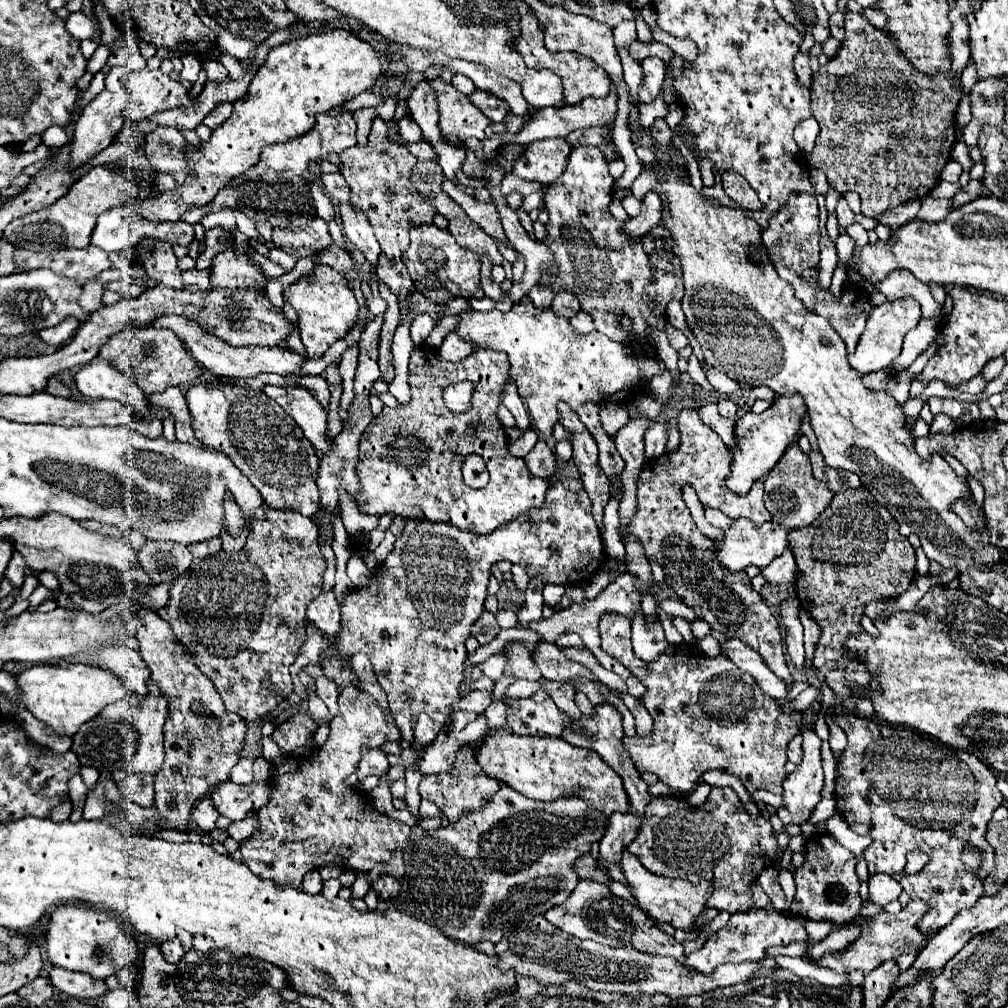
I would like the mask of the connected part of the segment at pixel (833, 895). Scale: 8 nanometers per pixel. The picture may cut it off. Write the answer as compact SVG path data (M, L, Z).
M818 833L812 839L806 839L806 861L796 871L794 879L796 897L790 903L790 909L806 913L808 919L848 925L862 909L862 897L858 893L860 879L856 875L856 859L834 837L828 837L828 833Z

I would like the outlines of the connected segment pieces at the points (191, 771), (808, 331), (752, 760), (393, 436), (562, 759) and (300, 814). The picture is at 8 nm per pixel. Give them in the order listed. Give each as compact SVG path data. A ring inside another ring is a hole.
M142 609L138 617L130 623L136 631L132 635L138 639L140 655L146 661L154 683L168 697L168 719L164 723L164 749L166 759L156 777L156 801L158 811L156 825L160 829L174 829L188 833L188 817L196 803L208 795L208 791L230 779L232 767L242 759L240 751L244 739L240 733L240 717L226 711L214 683L206 677L182 651L174 651L172 627L162 621L152 609Z
M658 157L652 167L658 171L658 185L654 187L654 191L660 195L662 201L670 203L670 213L662 213L662 225L670 229L674 239L674 253L682 263L686 289L682 311L698 343L702 345L706 363L738 383L750 387L766 385L778 395L786 397L802 395L826 465L832 469L854 471L860 477L862 487L866 487L898 523L908 523L914 527L930 561L936 561L942 567L958 567L960 573L964 573L972 565L982 567L998 563L1004 557L1004 551L990 543L988 533L972 533L962 523L962 519L950 511L952 501L956 501L958 497L970 497L966 479L958 477L954 469L944 461L944 457L934 455L930 461L924 461L914 451L912 431L906 427L902 407L894 401L894 397L888 393L868 391L862 385L860 375L850 367L846 359L846 345L830 327L830 323L826 323L826 319L822 319L820 315L808 311L802 301L796 299L790 283L778 277L774 265L766 259L766 255L762 255L762 261L750 257L752 247L760 253L764 251L758 223L746 217L742 209L712 207L708 197L692 189L690 181L678 181L682 173L662 171Z
M602 615L600 619L600 637L602 637L602 649L616 657L622 665L626 665L640 681L648 685L648 693L642 697L642 705L650 711L654 717L654 727L650 737L624 736L622 745L624 751L634 761L638 773L654 773L660 777L664 785L670 789L676 789L682 795L688 795L690 789L696 787L700 775L708 769L722 769L728 773L734 773L748 791L766 789L770 793L782 795L782 781L786 779L786 743L800 731L802 723L802 711L790 711L784 713L780 709L780 703L764 691L756 683L746 683L750 677L748 673L738 671L738 667L730 665L726 659L710 659L704 657L696 647L692 645L676 645L670 647L666 653L660 655L654 663L644 663L636 655L632 655L632 643L630 643L630 621L622 615Z
M416 345L408 373L412 399L398 407L384 407L360 437L356 475L360 479L358 503L362 511L378 517L384 513L422 517L432 523L448 523L470 533L488 535L522 513L542 507L548 481L534 477L524 459L508 451L508 439L496 415L500 387L510 373L506 355L478 347L468 359L446 363L434 349ZM464 379L476 381L472 407L464 413L452 413L442 403L442 391L450 383ZM468 423L476 423L478 431L468 433ZM470 453L478 453L488 465L490 480L485 488L470 489L462 481L462 465Z
M498 729L486 735L476 759L490 777L504 781L530 799L556 801L580 797L606 817L616 811L630 811L630 801L620 775L600 755L596 755L596 751L572 747L562 737L520 737Z
M352 683L342 687L338 705L340 705L340 711L332 719L328 741L312 753L312 761L310 759L298 761L294 757L284 757L278 763L278 767L272 769L272 775L268 779L268 791L270 791L268 803L260 807L256 813L256 819L258 819L256 833L238 845L244 857L244 863L250 867L250 871L254 871L256 875L262 875L264 879L274 879L274 883L300 889L302 879L308 871L316 871L328 863L348 867L354 871L370 871L376 863L384 861L386 875L392 875L396 879L404 875L402 851L406 841L410 839L412 829L398 819L378 813L368 795L344 785L344 779L356 771L362 747L382 747L384 743L390 743L390 741L400 743L402 741L400 729L394 717L386 719L384 709L368 691L354 687Z

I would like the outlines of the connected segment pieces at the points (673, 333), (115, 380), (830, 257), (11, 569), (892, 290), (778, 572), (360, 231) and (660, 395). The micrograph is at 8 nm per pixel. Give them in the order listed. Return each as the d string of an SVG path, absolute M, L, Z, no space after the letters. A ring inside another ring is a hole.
M666 319L664 329L666 329L666 335L668 335L668 339L670 339L670 345L672 345L676 351L680 351L680 349L688 347L688 337L686 337L680 329L676 329L674 325L670 325L670 323L668 323L668 319Z
M94 357L76 375L74 383L78 391L92 399L118 399L138 413L150 413L146 395L124 371L118 371L108 359Z
M818 197L818 205L820 205L820 215L822 215L822 255L820 255L818 283L820 283L820 287L828 287L830 281L832 281L834 269L838 265L838 253L836 253L836 243L826 233L826 217L828 217L828 211L824 207L824 197Z
M15 551L10 563L8 563L8 569L6 569L6 577L12 581L14 587L20 587L24 583L24 571L26 571L26 561L23 556Z
M896 269L890 275L886 275L880 283L878 289L892 301L900 297L914 297L922 305L922 315L924 317L936 317L942 313L942 307L932 299L928 285L918 281L910 271L906 269Z
M786 547L786 551L780 557L776 557L774 563L764 567L762 575L766 577L768 583L794 583L796 563L794 563L794 555L792 555L790 547Z
M340 205L340 217L344 223L344 233L350 239L350 243L356 245L356 249L366 257L366 261L374 265L380 255L380 245L374 237L374 231L366 215L362 215L360 211L354 211L352 205Z
M666 371L664 375L654 376L650 380L648 390L656 397L656 401L666 404L668 397L670 397L670 385L672 385L672 383L670 383L670 373Z

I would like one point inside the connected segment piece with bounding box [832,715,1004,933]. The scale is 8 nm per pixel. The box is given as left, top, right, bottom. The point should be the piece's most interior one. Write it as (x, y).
(910, 793)

